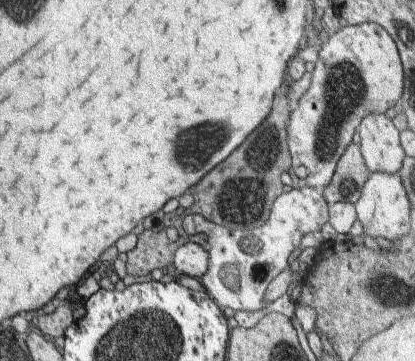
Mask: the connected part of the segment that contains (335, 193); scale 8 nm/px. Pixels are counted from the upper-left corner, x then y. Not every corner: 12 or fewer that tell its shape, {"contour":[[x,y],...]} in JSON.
{"contour":[[350,143],[324,198],[355,203],[370,172],[361,145]]}

